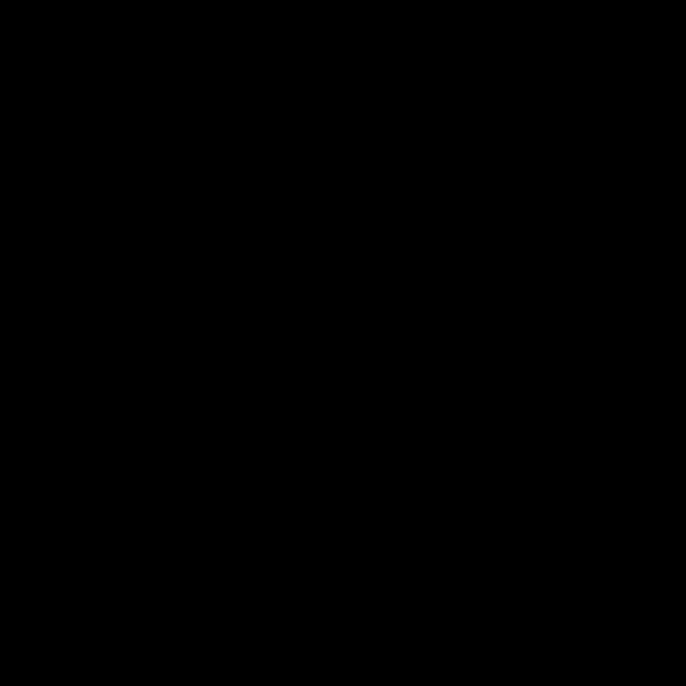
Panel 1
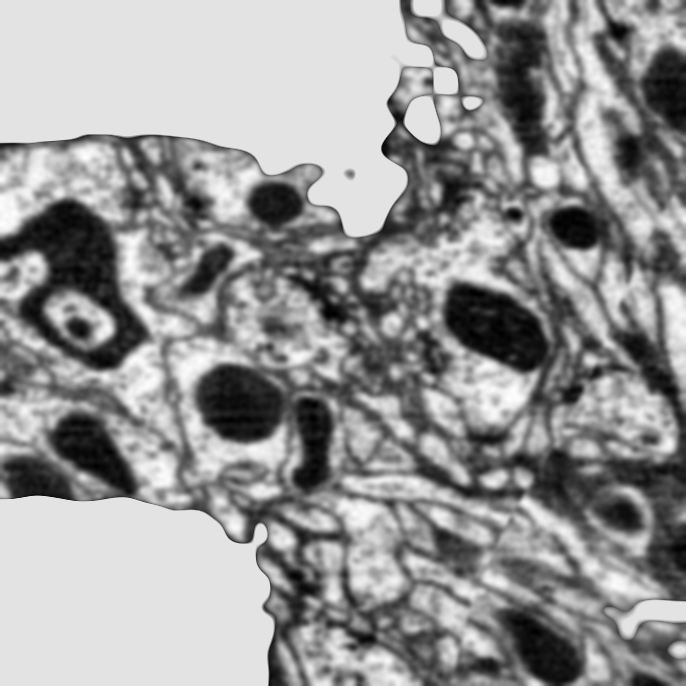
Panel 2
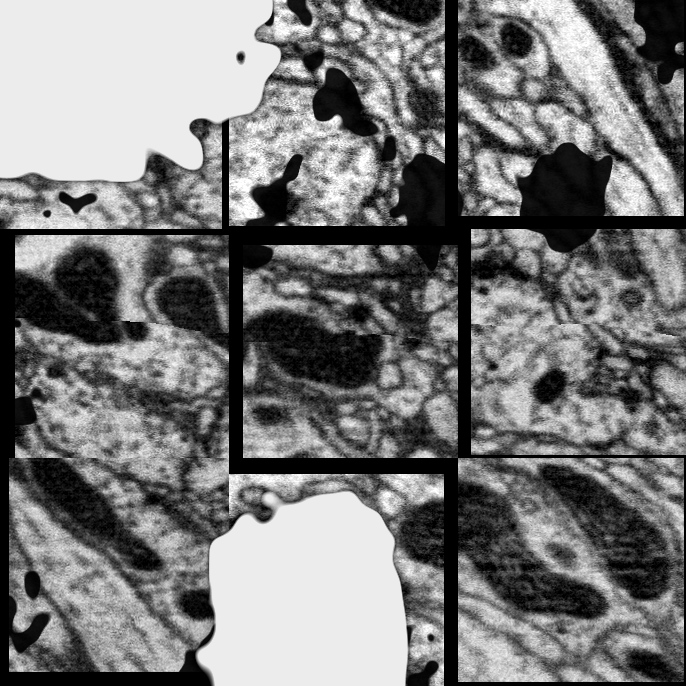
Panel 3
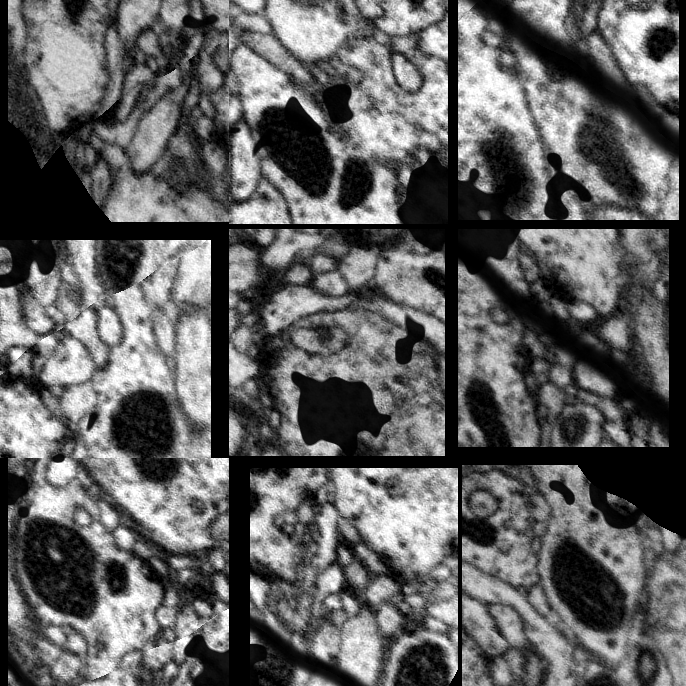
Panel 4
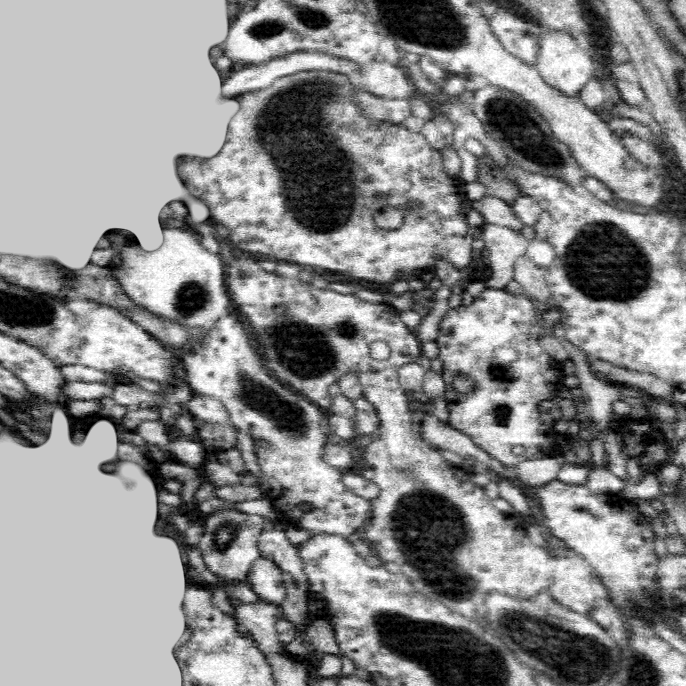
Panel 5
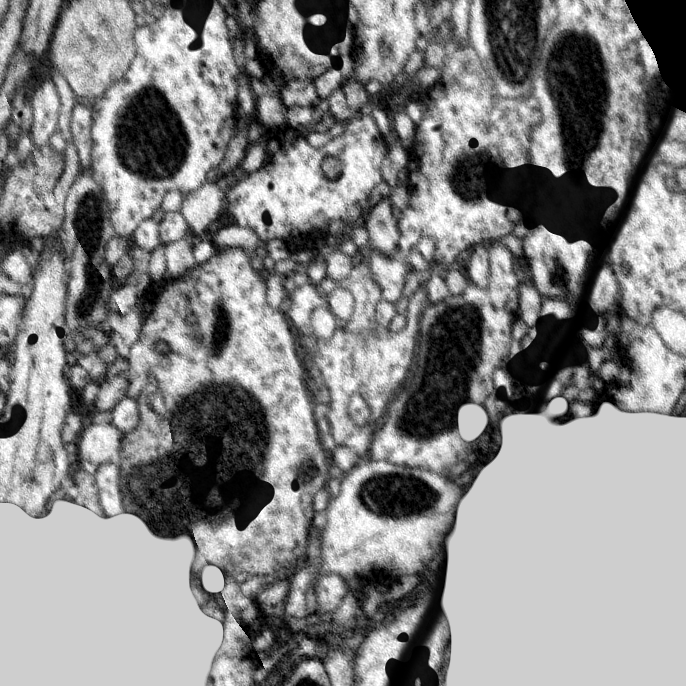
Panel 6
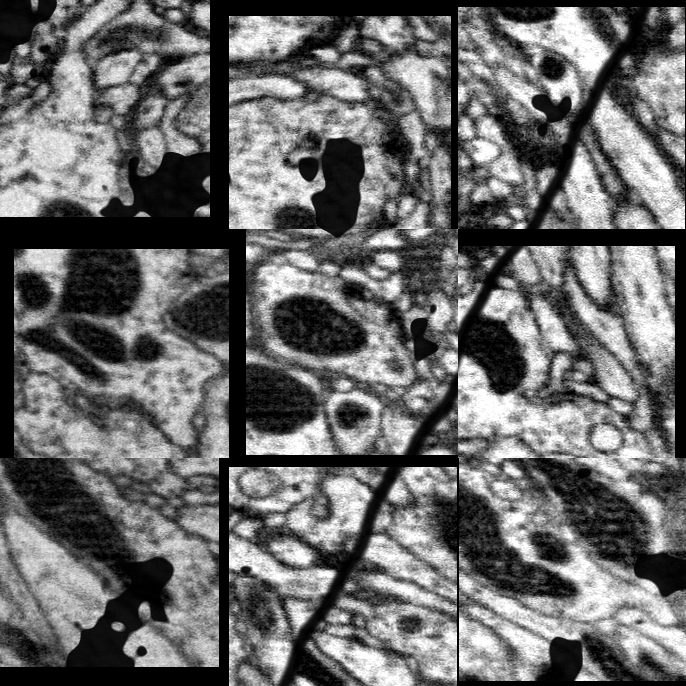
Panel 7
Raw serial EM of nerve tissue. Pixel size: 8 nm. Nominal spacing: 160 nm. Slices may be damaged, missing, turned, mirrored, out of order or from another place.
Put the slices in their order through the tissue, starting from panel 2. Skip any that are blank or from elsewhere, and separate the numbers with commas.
2, 7, 3, 4, 5, 6

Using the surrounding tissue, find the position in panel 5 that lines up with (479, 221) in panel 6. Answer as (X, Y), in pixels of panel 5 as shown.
(383, 511)

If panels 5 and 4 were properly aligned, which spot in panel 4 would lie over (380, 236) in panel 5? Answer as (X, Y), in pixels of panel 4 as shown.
(194, 519)

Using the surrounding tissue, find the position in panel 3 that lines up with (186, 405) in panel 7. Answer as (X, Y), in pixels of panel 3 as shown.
(192, 389)

